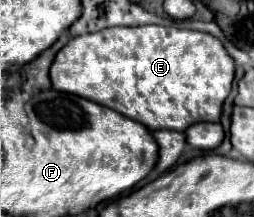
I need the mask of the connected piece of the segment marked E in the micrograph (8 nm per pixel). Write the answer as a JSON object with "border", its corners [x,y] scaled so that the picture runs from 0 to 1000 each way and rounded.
{"border":[[[634,115],[429,124],[382,152],[335,152],[272,180],[272,198],[217,253],[193,346],[209,410],[366,456],[374,475],[398,475],[476,530],[500,530],[508,548],[571,576],[594,604],[728,604],[728,585],[791,558],[862,567],[870,484],[909,429],[925,290],[886,235],[878,198],[823,152]]]}

